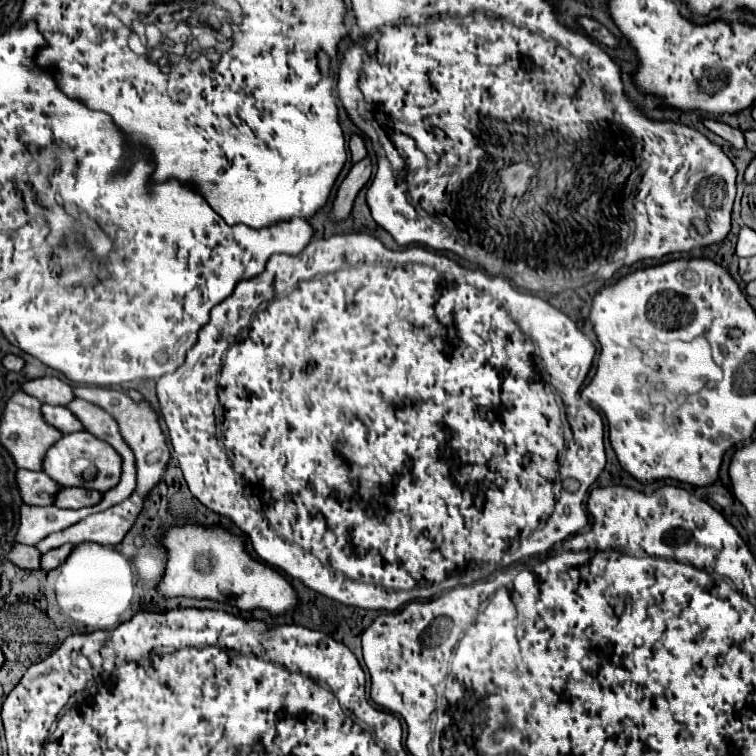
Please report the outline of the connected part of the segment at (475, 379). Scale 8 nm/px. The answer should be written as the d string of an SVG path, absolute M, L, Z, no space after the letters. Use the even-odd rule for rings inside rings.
M335 234L331 238L313 240L313 244L309 244L297 258L289 256L289 254L275 254L275 256L269 258L265 270L259 276L249 278L249 280L241 280L235 286L233 294L211 310L211 320L199 330L199 340L187 352L185 362L173 374L165 374L165 376L157 378L157 398L159 398L161 416L163 416L163 420L165 420L167 428L169 428L169 438L171 438L171 444L173 444L175 458L179 460L179 468L183 470L183 476L185 476L185 482L187 482L191 494L201 504L205 504L207 510L227 518L241 534L249 536L251 546L253 546L253 550L257 552L257 556L261 560L265 560L271 566L281 568L287 576L291 576L295 580L301 580L307 588L311 588L311 590L315 590L315 592L319 592L319 594L323 594L323 596L327 596L327 598L331 598L335 602L341 602L345 606L355 606L355 608L363 608L363 610L395 612L405 602L427 600L427 598L433 598L433 596L437 596L437 594L441 594L445 590L451 590L455 586L473 584L477 580L483 580L483 578L491 576L491 572L495 572L499 568L507 568L509 564L513 564L513 562L517 562L521 558L549 551L551 546L554 546L557 542L567 540L573 534L577 534L587 524L587 508L585 508L587 490L599 478L599 474L605 468L603 420L601 420L599 412L593 410L579 396L581 384L583 384L583 380L585 380L585 376L587 376L587 372L591 368L593 354L595 354L593 342L575 326L575 322L569 316L565 316L561 310L553 308L547 300L543 300L543 298L539 298L535 294L519 292L503 276L493 276L493 274L477 270L477 268L475 270L473 268L465 268L459 262L451 260L449 256L431 252L431 250L427 250L423 246L407 246L407 248L401 248L401 250L389 250L371 234ZM543 364L547 366L547 372L545 372ZM493 468L501 468L501 472L497 472L497 480L493 480L495 478L493 476Z

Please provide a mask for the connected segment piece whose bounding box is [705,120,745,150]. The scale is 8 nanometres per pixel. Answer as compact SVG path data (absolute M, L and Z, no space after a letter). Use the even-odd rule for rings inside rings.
M705 120L705 126L711 132L715 132L717 136L721 136L723 140L727 140L733 148L737 148L737 150L743 150L745 148L745 136L743 136L741 130L731 128L731 126L727 126L727 124L719 122L719 120Z

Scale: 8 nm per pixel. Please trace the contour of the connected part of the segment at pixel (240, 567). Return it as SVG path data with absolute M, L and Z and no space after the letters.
M181 526L165 532L163 542L169 550L167 570L159 582L159 592L163 596L229 600L241 610L265 608L271 614L283 614L297 604L295 590L279 572L249 558L243 548L243 536L233 536L223 528Z

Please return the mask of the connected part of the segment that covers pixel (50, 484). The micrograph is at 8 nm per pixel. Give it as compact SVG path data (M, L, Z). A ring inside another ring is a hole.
M19 470L17 484L23 502L33 506L51 506L59 490L63 488L61 484L55 484L55 480L49 480L45 472L31 472L31 470Z

